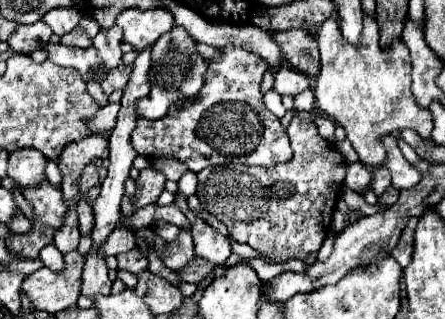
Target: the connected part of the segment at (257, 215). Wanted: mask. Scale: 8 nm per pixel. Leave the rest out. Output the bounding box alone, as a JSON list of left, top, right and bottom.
[196,115,346,265]

